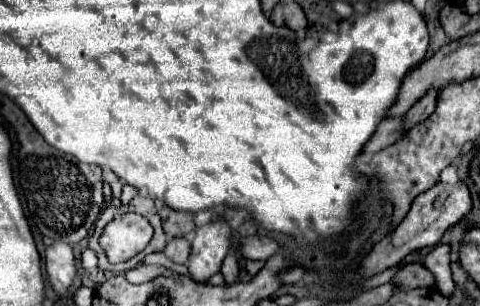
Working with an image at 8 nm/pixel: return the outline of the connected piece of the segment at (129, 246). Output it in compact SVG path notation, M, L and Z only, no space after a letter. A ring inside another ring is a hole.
M123 214L105 226L101 246L107 252L109 262L125 262L139 254L151 240L153 228L143 216Z

